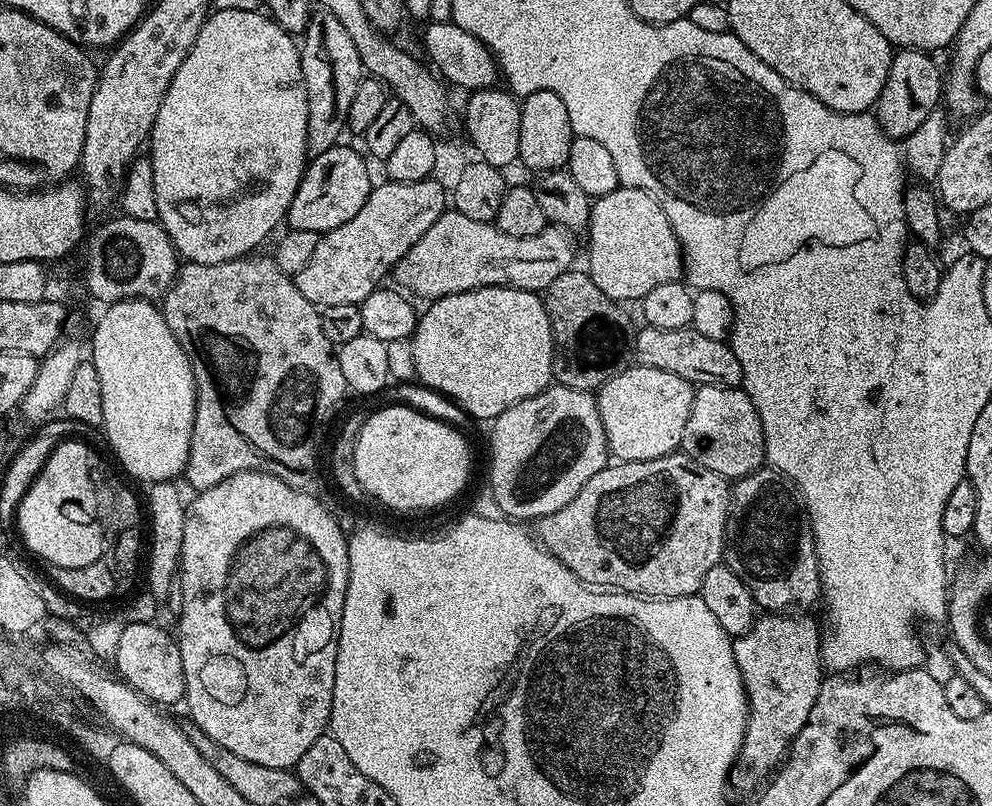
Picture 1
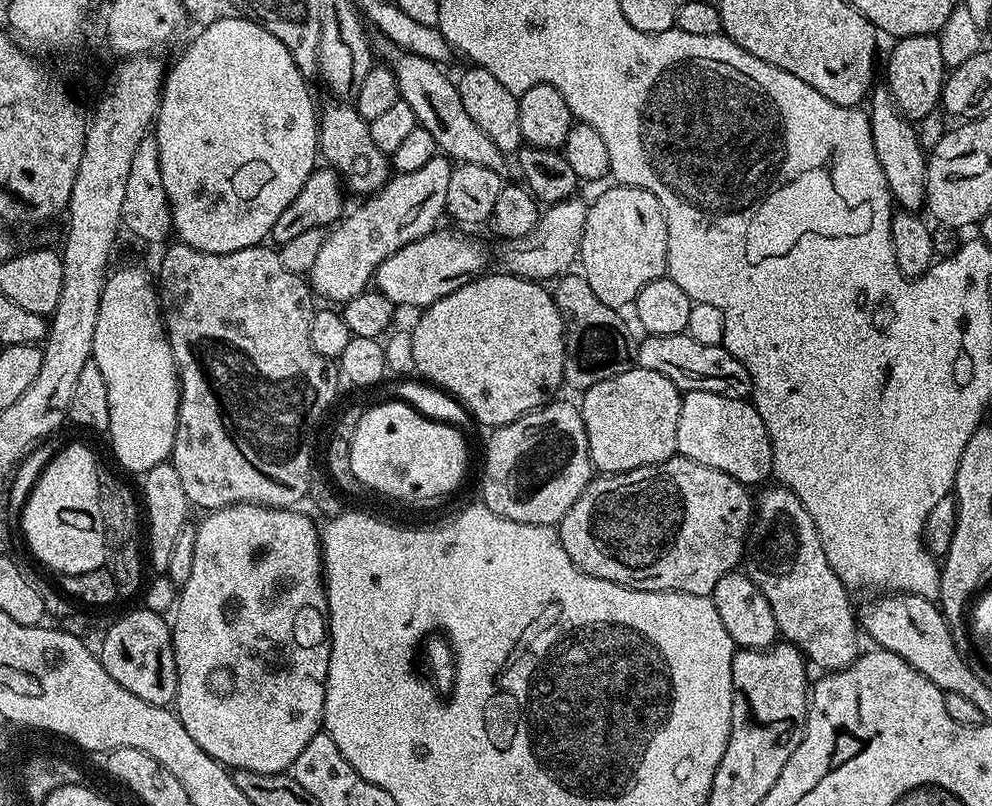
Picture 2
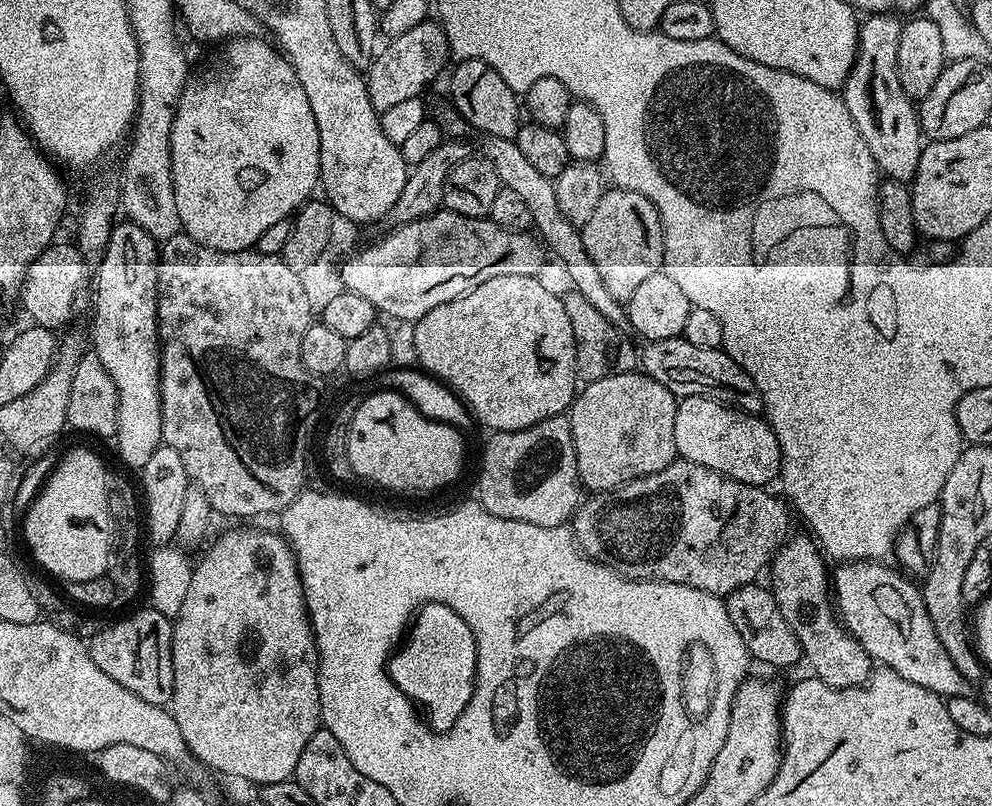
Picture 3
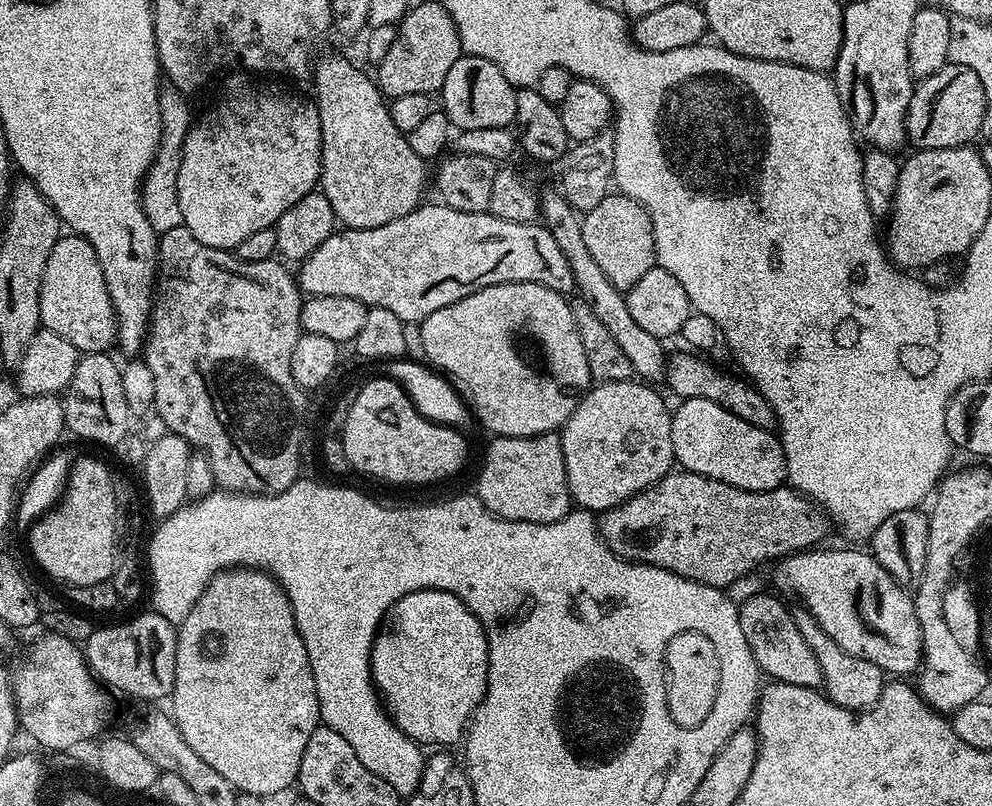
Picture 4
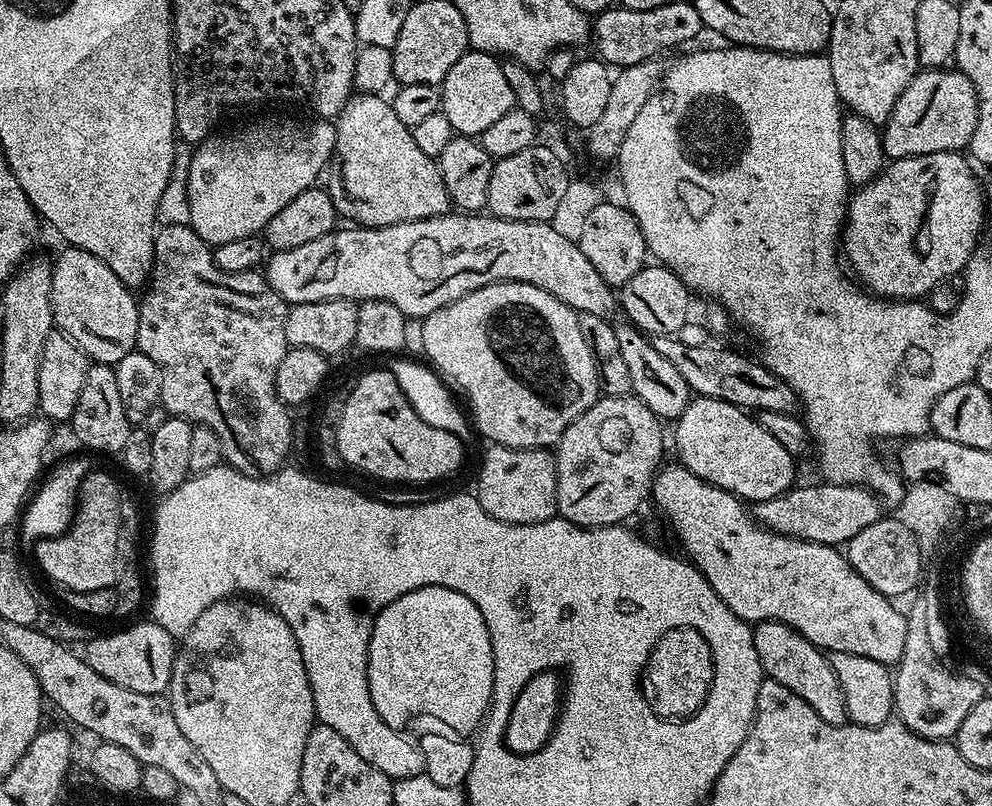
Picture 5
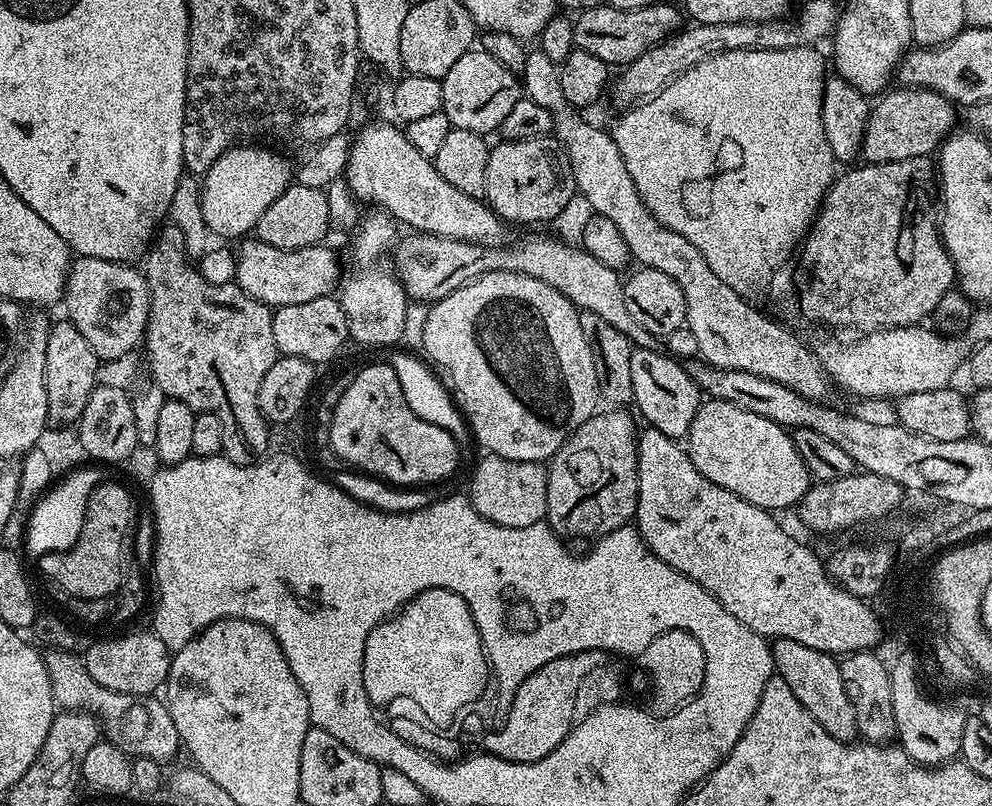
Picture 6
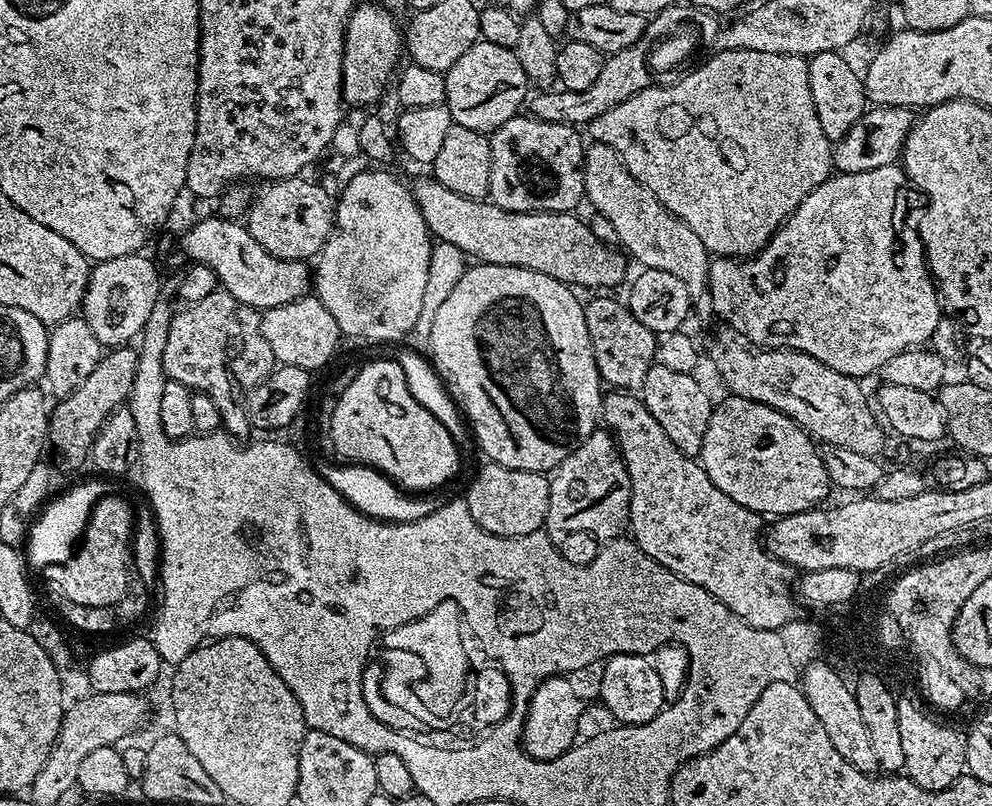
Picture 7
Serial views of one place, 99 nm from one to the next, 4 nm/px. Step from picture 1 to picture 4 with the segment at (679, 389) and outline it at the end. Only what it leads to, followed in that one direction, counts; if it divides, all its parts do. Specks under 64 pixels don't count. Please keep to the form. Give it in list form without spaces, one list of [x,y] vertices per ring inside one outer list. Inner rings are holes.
[[[636,378],[597,383],[559,429],[568,493],[577,509],[603,514],[673,471],[676,455],[670,438],[670,404],[668,408],[652,388],[651,383]]]

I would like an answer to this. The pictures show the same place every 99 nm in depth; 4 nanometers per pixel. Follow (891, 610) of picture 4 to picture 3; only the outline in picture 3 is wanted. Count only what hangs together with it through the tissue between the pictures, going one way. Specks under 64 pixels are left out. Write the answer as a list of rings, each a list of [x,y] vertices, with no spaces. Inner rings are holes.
[[[850,560],[841,563],[837,572],[835,569],[830,588],[845,632],[862,645],[877,665],[902,674],[906,682],[928,688],[941,698],[969,695],[970,681],[950,662],[950,656],[934,634],[923,591],[917,585],[915,588],[903,571],[886,565],[874,560]]]

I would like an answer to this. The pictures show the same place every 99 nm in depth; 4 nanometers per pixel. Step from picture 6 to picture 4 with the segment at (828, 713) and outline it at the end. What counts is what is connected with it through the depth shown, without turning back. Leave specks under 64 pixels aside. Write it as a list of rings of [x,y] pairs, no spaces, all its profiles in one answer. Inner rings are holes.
[[[756,592],[743,601],[739,601],[742,634],[746,634],[746,642],[765,677],[782,684],[806,686],[819,689],[824,683],[822,666],[818,666],[818,658],[806,646],[806,638],[802,638],[802,630],[794,622],[790,608],[779,595],[767,596],[764,592]]]

